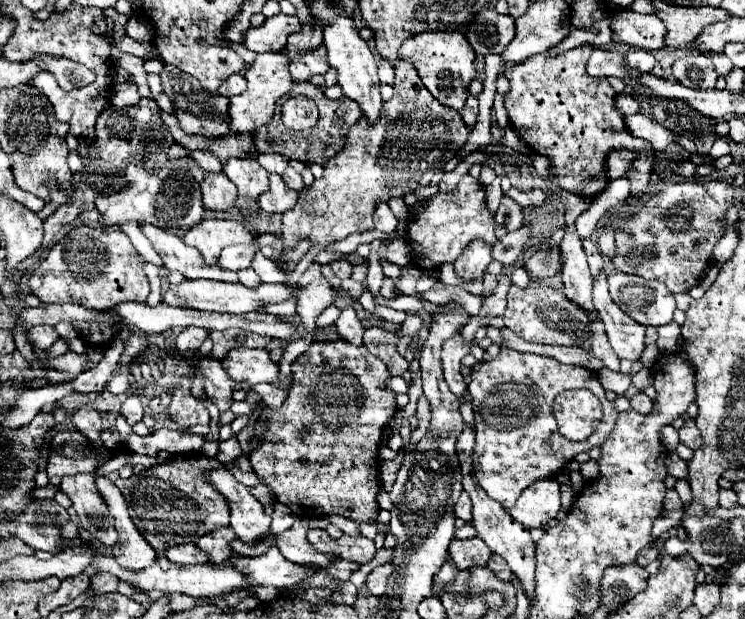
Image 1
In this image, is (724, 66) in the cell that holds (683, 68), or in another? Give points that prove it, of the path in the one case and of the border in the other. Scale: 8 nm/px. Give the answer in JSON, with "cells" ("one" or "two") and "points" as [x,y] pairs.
{"cells":"two","points":[[705,54],[705,56],[711,61],[711,64],[715,67],[715,70],[719,73],[719,76]]}

